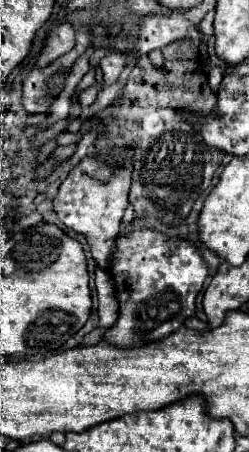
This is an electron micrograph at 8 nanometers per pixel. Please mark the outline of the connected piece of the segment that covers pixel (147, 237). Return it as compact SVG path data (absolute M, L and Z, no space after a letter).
M138 228L130 236L118 238L110 274L118 292L120 316L104 340L120 348L134 348L166 338L184 326L184 320L194 316L194 302L208 276L208 268L200 252L186 240Z

